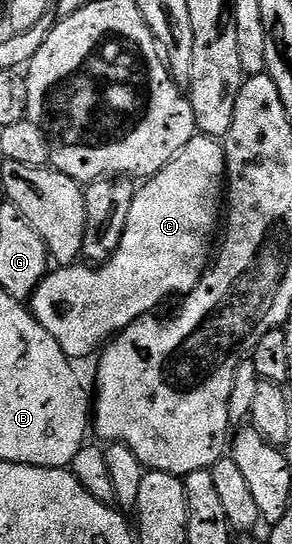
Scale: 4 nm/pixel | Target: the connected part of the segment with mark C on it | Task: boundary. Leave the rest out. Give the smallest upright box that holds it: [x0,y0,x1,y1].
[29,133,227,361]

